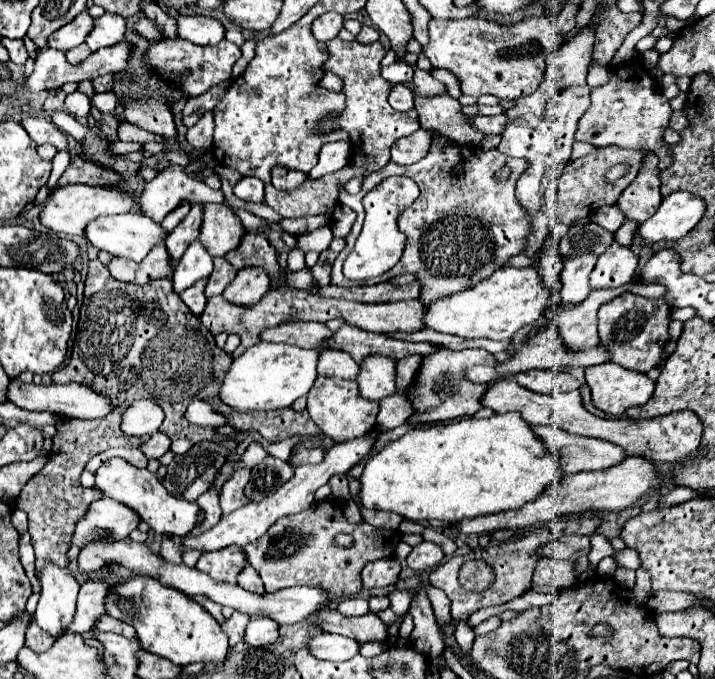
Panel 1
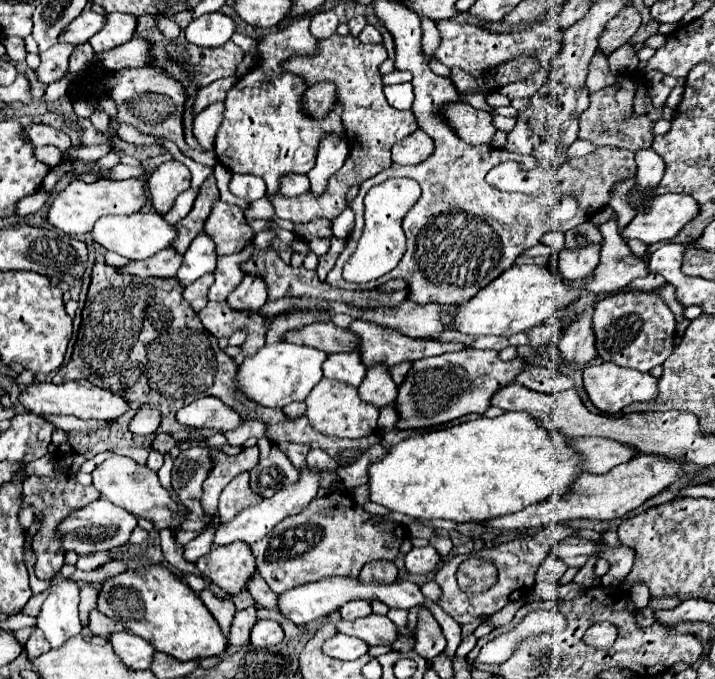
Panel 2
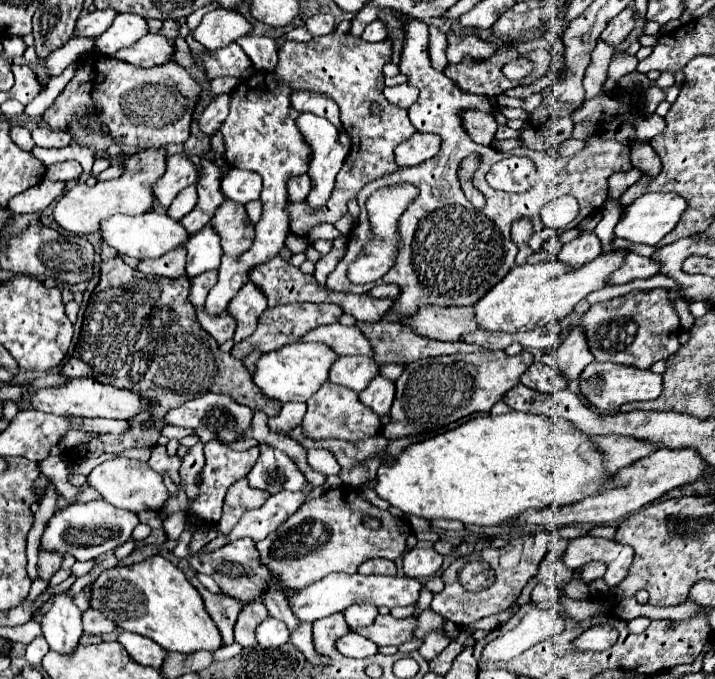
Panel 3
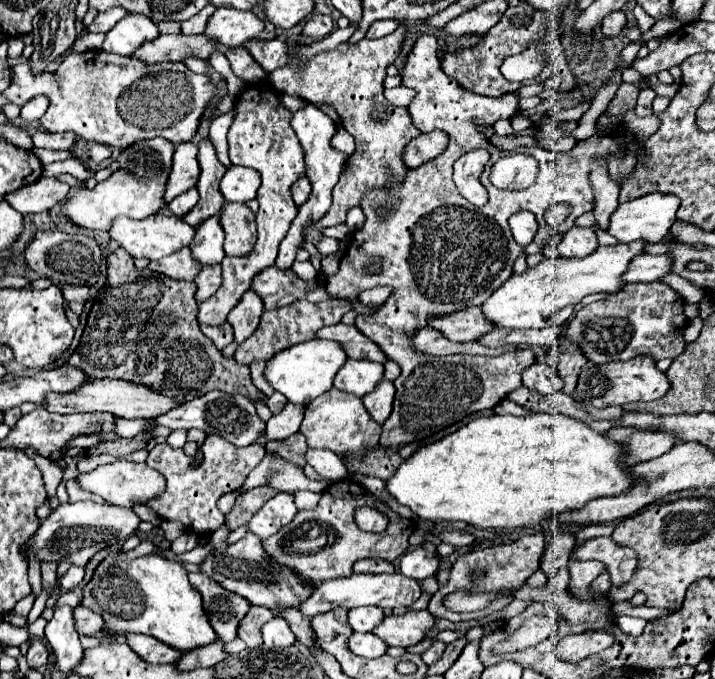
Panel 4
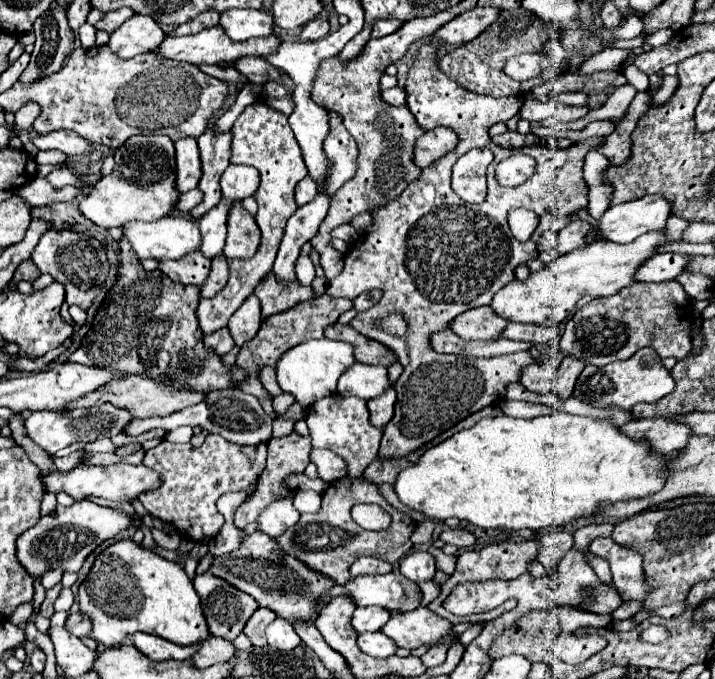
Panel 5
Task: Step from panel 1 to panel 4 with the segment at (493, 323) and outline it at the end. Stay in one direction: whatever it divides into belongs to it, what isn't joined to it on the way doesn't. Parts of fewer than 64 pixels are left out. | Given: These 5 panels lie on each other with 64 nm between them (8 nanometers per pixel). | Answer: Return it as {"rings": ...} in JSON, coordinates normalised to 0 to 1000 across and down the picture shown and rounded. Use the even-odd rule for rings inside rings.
{"rings":[[[890,353],[862,362],[836,362],[834,371],[817,380],[783,377],[778,383],[758,383],[733,404],[716,404],[716,409],[674,448],[674,459],[685,474],[702,483],[786,480],[820,433],[862,433],[873,421],[873,398],[878,398],[884,380],[901,374],[901,362],[901,353]]]}

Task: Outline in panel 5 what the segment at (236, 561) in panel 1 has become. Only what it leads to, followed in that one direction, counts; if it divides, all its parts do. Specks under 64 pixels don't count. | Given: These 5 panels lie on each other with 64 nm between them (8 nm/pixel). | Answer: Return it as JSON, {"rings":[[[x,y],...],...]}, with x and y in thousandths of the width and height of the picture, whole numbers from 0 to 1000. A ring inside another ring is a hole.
{"rings":[[[369,784],[344,789],[333,810],[302,822],[294,842],[313,851],[333,869],[347,872],[364,892],[383,898],[392,910],[403,910],[403,916],[439,913],[448,904],[448,895],[436,895],[436,890],[442,890],[442,878],[453,878],[453,872],[470,860],[467,854],[459,854],[459,848],[448,848],[448,842],[431,839],[428,831],[414,825],[414,819],[397,819],[397,813],[386,807],[386,792]]]}

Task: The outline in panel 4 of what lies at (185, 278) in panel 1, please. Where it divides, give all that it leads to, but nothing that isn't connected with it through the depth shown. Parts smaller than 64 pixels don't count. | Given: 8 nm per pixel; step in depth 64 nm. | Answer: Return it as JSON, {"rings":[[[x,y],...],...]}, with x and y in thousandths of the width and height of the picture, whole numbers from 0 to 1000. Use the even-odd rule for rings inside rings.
{"rings":[[[294,318],[291,324],[285,324],[277,336],[274,336],[274,348],[269,353],[269,371],[271,377],[285,389],[305,389],[313,380],[313,368],[310,368],[310,356],[313,356],[313,339],[308,336],[308,321],[305,318]]]}

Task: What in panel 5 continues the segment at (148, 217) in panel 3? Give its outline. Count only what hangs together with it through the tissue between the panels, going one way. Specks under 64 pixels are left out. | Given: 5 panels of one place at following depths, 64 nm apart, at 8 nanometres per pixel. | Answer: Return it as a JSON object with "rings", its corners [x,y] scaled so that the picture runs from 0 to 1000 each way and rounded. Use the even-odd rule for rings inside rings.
{"rings":[[[235,318],[221,327],[182,327],[171,336],[179,348],[187,371],[196,380],[215,380],[215,383],[252,383],[257,374],[280,368],[280,336],[271,324],[257,318]]]}

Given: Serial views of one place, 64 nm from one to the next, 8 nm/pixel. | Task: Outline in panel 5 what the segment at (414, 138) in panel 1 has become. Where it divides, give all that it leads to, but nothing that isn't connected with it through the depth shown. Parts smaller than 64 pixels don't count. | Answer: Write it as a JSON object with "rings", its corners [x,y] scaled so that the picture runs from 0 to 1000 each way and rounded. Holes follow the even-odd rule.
{"rings":[[[607,189],[599,191],[590,203],[582,206],[579,215],[579,242],[587,247],[596,247],[599,242],[607,242],[615,230],[624,230],[638,218],[641,203],[632,189]]]}

